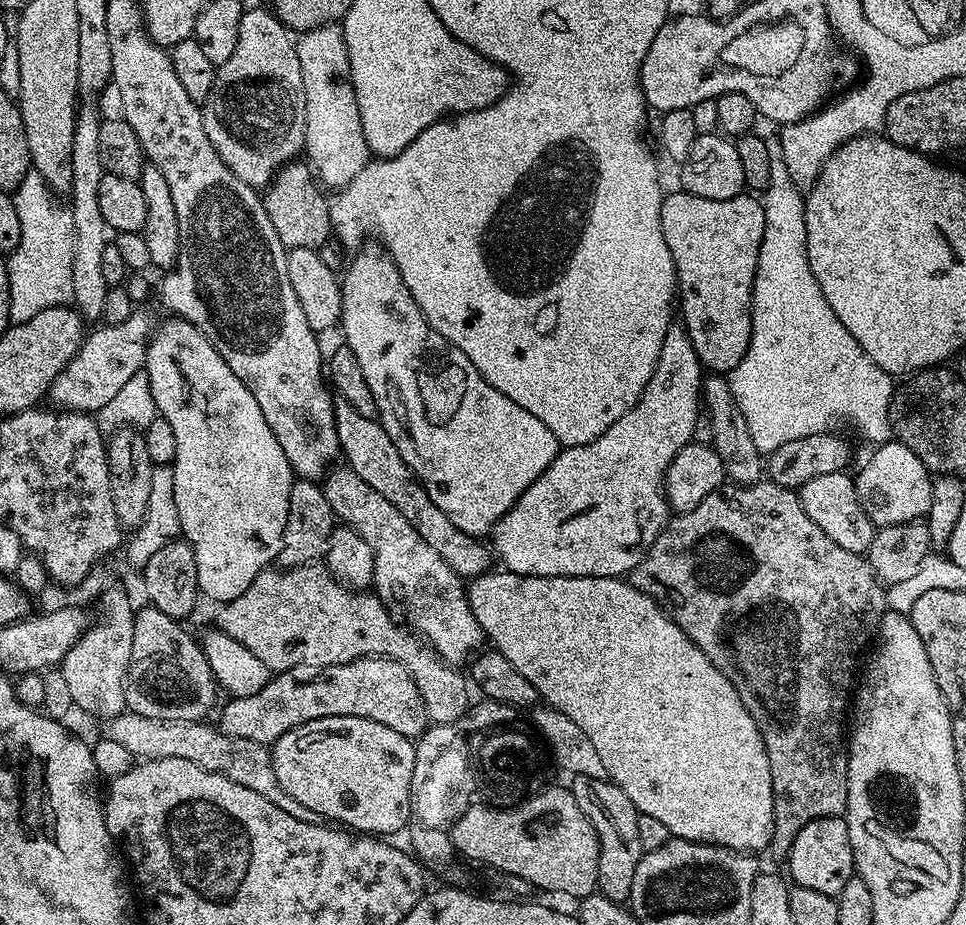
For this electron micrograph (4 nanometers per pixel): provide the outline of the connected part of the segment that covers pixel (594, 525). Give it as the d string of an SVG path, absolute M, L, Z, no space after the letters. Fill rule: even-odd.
M673 322L666 330L666 338L662 350L658 354L654 374L648 385L642 390L636 405L626 414L622 414L622 418L618 418L618 422L614 422L614 426L610 426L610 430L606 430L601 436L594 438L594 442L573 448L564 448L557 452L554 462L550 462L550 466L546 466L542 475L520 495L518 502L514 502L514 506L510 506L508 513L496 523L490 533L490 541L492 540L491 547L494 552L494 547L496 547L496 552L500 555L501 562L504 563L501 565L507 571L517 572L523 576L614 576L620 578L631 573L648 548L659 538L661 530L670 519L668 497L664 494L664 475L668 472L670 462L674 462L678 450L682 450L682 446L693 443L695 436L692 435L696 432L696 419L699 416L701 419L702 365L683 323Z

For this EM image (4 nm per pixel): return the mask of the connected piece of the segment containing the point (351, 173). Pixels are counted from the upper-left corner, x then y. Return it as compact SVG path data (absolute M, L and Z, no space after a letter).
M335 25L316 27L297 37L296 49L304 79L306 160L325 189L339 190L352 183L352 179L360 175L360 171L370 162L352 79L348 77L348 55L343 31Z

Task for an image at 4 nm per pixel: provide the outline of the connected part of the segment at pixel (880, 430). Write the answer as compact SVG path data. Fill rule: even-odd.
M769 139L768 149L772 161L770 182L762 192L764 233L752 283L752 333L742 362L738 362L738 366L726 376L734 402L738 410L742 410L746 430L750 430L754 446L758 446L762 454L771 454L778 450L778 446L786 446L786 442L835 429L836 420L857 428L866 439L873 440L873 445L887 444L893 439L888 421L894 391L893 377L883 372L866 355L862 346L858 346L854 334L842 326L830 302L826 302L826 294L822 294L822 286L818 286L818 278L814 278L814 270L810 270L806 246L805 193L786 170L779 139Z

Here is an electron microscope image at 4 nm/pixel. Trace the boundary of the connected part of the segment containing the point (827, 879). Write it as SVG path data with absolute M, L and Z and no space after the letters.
M827 816L810 822L810 826L805 826L799 832L798 838L794 838L794 846L788 855L786 867L789 872L787 875L796 884L835 898L842 886L854 879L852 868L857 867L856 859L852 856L847 819L844 816Z

